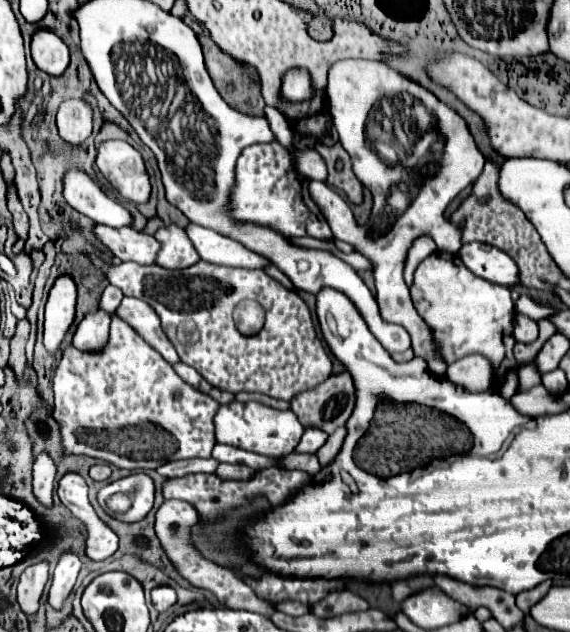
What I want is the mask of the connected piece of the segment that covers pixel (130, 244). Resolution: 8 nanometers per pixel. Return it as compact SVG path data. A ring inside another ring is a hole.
M99 225L95 229L95 235L103 245L111 249L111 253L117 259L133 261L139 265L153 265L161 249L161 243L153 235L145 231L135 231L131 227L111 229L111 227Z

